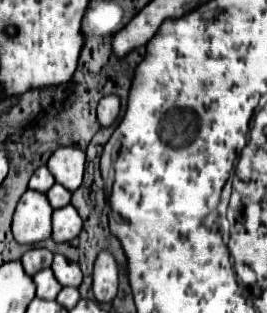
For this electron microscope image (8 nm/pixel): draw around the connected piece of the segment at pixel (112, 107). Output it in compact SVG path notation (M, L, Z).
M107 95L101 99L97 107L97 121L101 127L109 127L115 123L119 115L119 97L117 95Z

